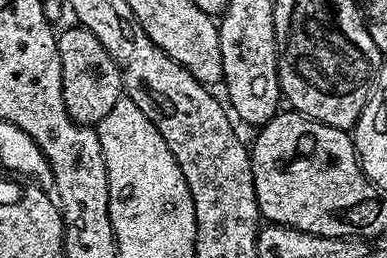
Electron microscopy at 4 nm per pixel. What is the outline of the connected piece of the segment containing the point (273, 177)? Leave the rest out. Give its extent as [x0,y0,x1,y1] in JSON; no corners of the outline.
[251,110,361,238]

